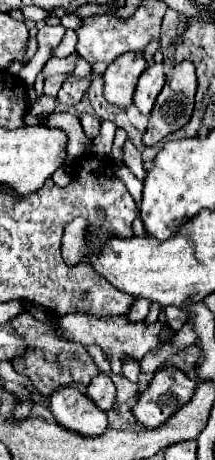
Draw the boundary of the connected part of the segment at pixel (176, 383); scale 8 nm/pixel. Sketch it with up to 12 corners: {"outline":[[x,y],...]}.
{"outline":[[175,366],[155,372],[133,406],[157,428],[193,398],[197,382]]}

